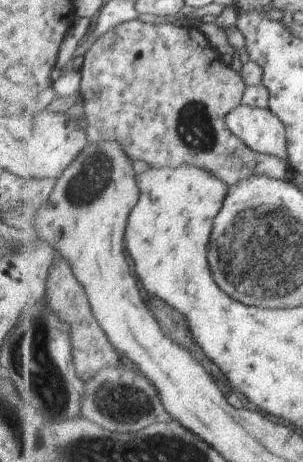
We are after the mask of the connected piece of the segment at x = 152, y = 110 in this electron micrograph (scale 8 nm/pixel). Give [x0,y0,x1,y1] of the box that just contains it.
[79,20,287,186]

